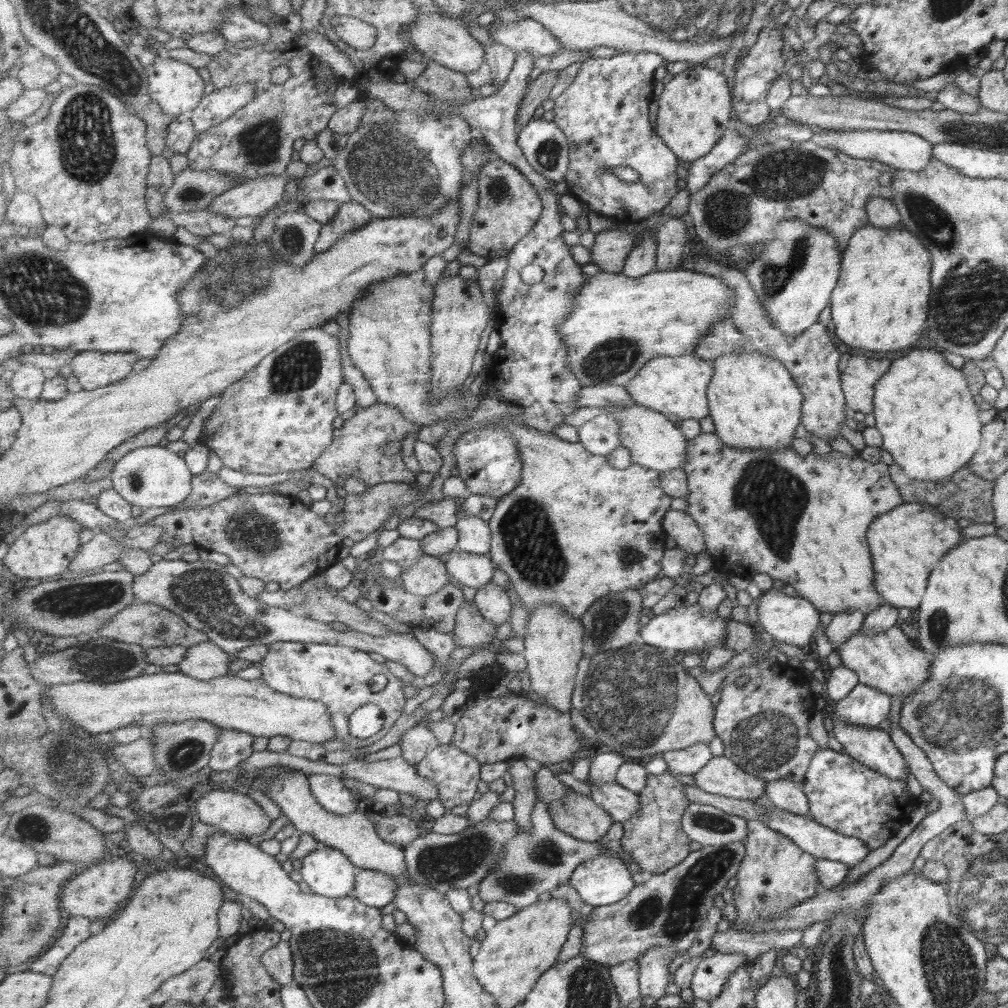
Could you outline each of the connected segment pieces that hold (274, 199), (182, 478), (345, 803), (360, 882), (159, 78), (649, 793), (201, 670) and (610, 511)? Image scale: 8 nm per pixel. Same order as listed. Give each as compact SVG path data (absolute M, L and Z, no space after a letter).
M284 175L247 180L219 196L207 210L235 220L239 216L251 216L259 220L269 210L285 202L285 188L287 176Z
M147 446L128 452L113 465L110 479L118 490L135 508L155 508L155 506L175 507L185 502L193 491L194 473L188 467L185 457L167 450L166 447Z
M311 774L308 776L311 790L323 808L336 815L349 815L362 808L351 794L351 789L345 786L341 778L327 774Z
M359 868L354 896L363 904L382 910L384 906L395 902L397 892L398 882L392 876L377 870Z
M171 54L167 58L157 56L154 63L146 68L146 76L150 80L151 98L173 118L193 112L205 96L206 82L199 76L197 68L171 57Z
M666 771L662 774L648 774L646 787L638 793L640 798L640 809L627 820L622 822L624 835L620 840L622 848L639 863L645 876L663 874L681 864L691 854L689 842L690 836L683 830L682 820L686 814L687 807L691 802L686 795L686 785L674 778L671 773Z
M211 640L201 642L187 650L186 659L178 665L181 673L198 680L209 681L231 674L229 665L233 661L226 650Z
M511 424L509 431L511 431L512 438L516 439L517 446L522 453L524 464L522 482L515 491L511 491L509 495L505 495L498 500L495 514L488 522L492 532L492 549L489 556L498 566L497 568L508 575L518 600L524 606L527 614L533 616L542 604L557 603L563 607L563 612L567 612L569 616L582 618L602 596L609 595L610 592L641 589L655 579L655 574L659 574L659 570L661 570L661 563L659 562L663 560L663 552L665 552L665 547L662 546L662 543L665 541L667 534L663 528L663 519L666 518L667 512L671 510L671 502L673 502L673 496L662 488L660 472L637 463L633 463L629 468L615 468L608 460L608 457L588 452L580 442L572 443L556 435L546 435L545 433L537 432L537 430L531 430L527 426L523 428L523 426Z

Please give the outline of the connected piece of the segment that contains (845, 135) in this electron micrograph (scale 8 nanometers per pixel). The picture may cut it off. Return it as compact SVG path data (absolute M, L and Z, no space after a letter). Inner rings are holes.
M843 130L817 132L812 134L811 142L819 147L837 149L853 159L875 160L880 164L889 165L894 170L903 172L921 172L932 158L932 146L923 138L910 133L895 133L893 131L863 131Z

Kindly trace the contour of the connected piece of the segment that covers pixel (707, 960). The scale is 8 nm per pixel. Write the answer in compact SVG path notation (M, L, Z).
M713 953L702 958L695 967L692 980L692 992L695 1000L711 1002L719 996L726 980L734 974L738 966L746 963L748 958L742 954Z

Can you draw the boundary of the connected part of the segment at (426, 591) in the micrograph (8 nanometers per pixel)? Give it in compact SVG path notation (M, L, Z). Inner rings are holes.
M422 556L411 568L402 568L402 586L417 596L431 596L449 582L446 563L439 556Z

